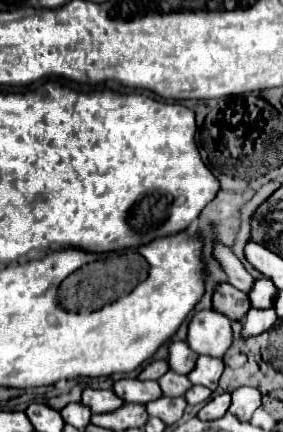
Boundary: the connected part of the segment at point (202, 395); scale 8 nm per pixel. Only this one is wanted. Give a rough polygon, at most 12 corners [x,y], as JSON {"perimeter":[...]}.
{"perimeter":[[192,386],[184,398],[190,406],[206,402],[210,390]]}

